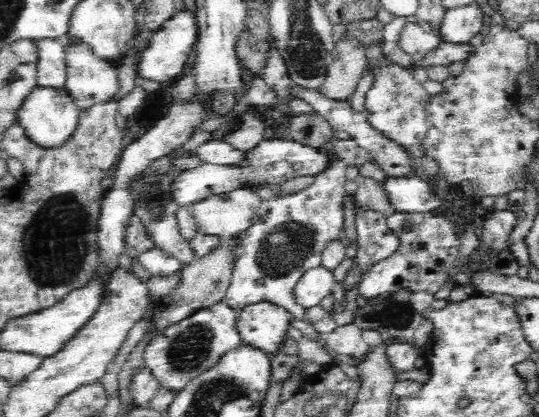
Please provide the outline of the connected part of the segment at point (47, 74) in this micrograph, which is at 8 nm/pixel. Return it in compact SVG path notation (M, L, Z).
M54 39L40 42L40 64L37 87L45 90L67 90L69 80L68 55L66 47Z

